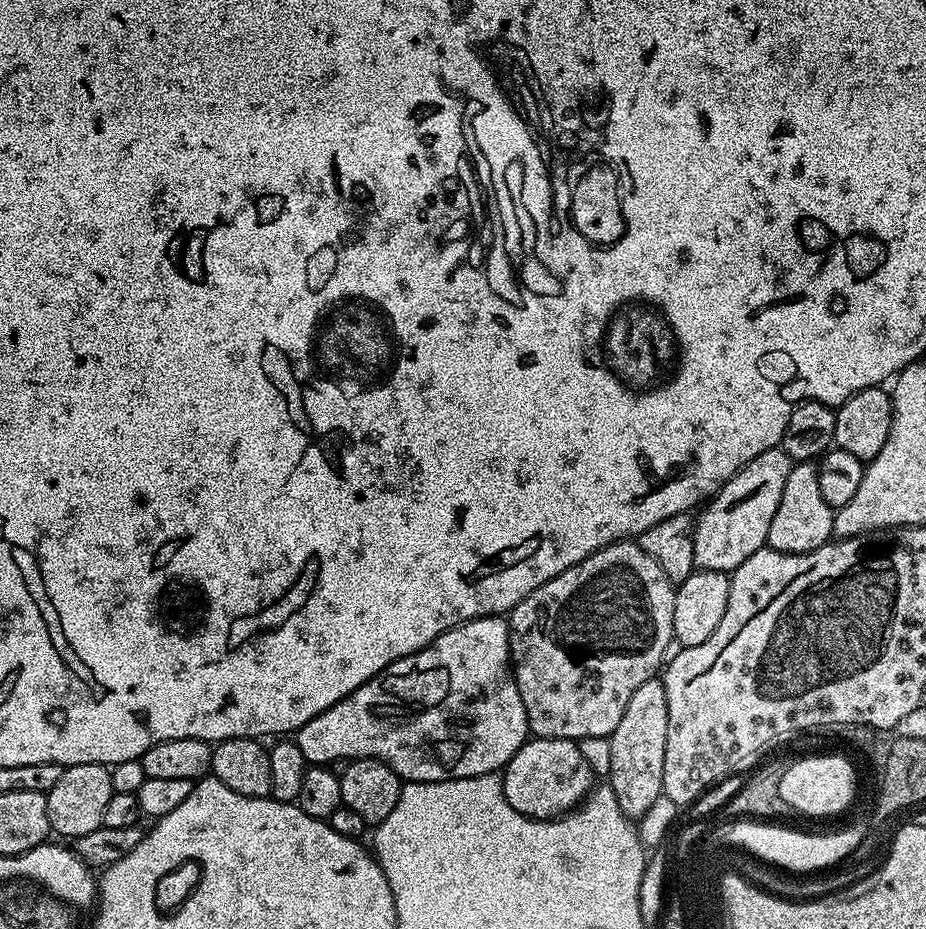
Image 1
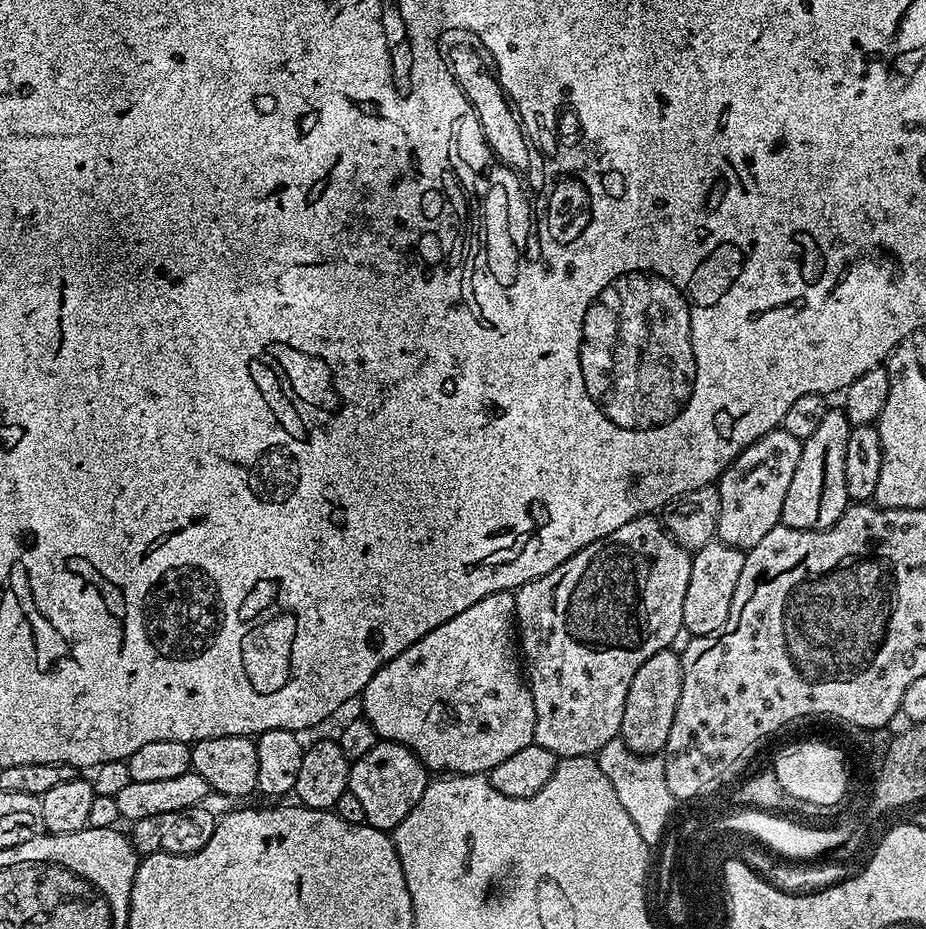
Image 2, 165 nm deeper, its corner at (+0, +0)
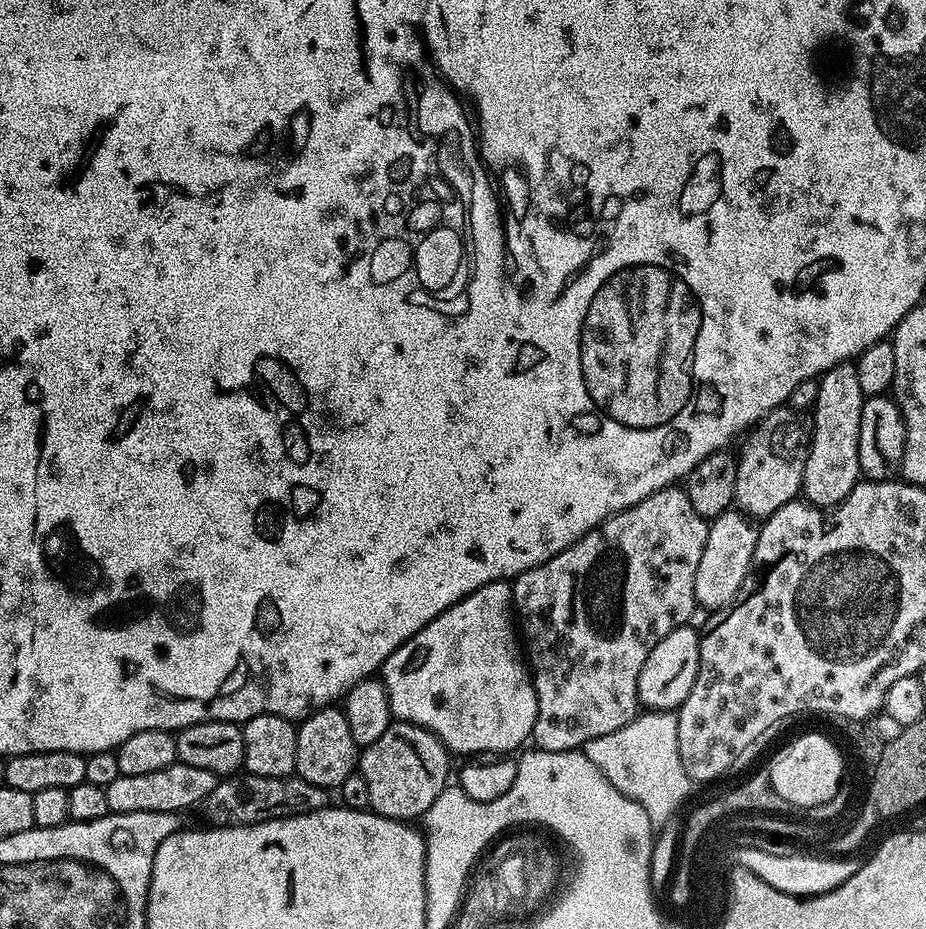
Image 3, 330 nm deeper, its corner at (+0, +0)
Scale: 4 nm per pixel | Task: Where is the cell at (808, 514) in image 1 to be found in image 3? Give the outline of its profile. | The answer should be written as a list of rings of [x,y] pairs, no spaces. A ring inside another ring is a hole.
[[[855,363],[836,364],[819,377],[816,402],[810,412],[808,457],[800,482],[800,491],[807,503],[829,509],[840,504],[861,479],[858,430],[865,399],[864,391],[858,386]]]

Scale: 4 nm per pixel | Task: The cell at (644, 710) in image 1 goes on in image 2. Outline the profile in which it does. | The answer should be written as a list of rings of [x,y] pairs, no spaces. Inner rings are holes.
[[[665,650],[646,658],[638,666],[638,674],[630,682],[630,694],[626,694],[626,710],[622,710],[622,726],[619,739],[631,752],[639,756],[654,756],[663,753],[670,738],[670,726],[674,726],[674,714],[678,710],[678,698],[682,694],[681,653]]]

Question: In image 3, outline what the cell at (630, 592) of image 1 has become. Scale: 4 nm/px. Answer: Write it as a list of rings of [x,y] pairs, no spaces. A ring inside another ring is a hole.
[[[669,486],[650,494],[632,508],[625,508],[623,512],[609,516],[545,564],[526,570],[511,581],[514,612],[518,617],[518,628],[522,633],[522,644],[526,649],[526,660],[532,673],[532,685],[536,688],[538,698],[538,718],[534,722],[534,730],[530,737],[536,748],[547,752],[574,752],[583,749],[584,744],[590,742],[590,738],[602,738],[602,734],[614,734],[614,730],[625,728],[641,711],[638,674],[642,674],[642,666],[645,665],[650,650],[654,650],[654,646],[662,642],[662,638],[666,638],[670,630],[687,625],[691,621],[688,619],[691,618],[692,611],[697,611],[698,605],[694,598],[694,570],[698,568],[702,550],[706,546],[708,525],[709,521],[700,516],[698,510],[694,510],[694,506],[690,506],[690,498],[684,493],[683,487]]]

